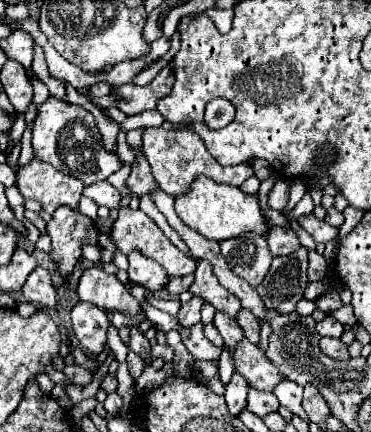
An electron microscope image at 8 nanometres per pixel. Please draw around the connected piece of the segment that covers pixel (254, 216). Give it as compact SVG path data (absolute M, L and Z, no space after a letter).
M197 178L193 182L193 190L189 194L175 198L175 212L189 228L193 228L201 236L217 240L217 242L233 238L233 236L241 236L247 232L255 232L255 234L269 232L269 226L267 226L265 216L261 214L257 196L243 194L235 186L225 186L225 184L221 186L207 178Z

